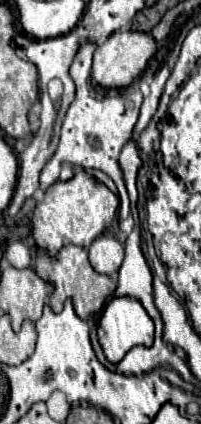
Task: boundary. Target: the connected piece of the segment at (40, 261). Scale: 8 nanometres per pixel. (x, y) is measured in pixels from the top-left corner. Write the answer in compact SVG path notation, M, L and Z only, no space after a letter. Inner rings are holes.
M66 246L54 258L50 258L46 252L38 250L34 270L40 278L44 278L48 282L54 282L54 292L50 296L50 308L54 312L60 312L62 306L64 306L64 300L72 298L74 310L82 320L88 320L90 316L98 316L102 312L102 306L106 304L106 300L114 294L114 286L116 286L114 278L98 274L92 268L92 264L88 262L86 250L80 248L80 246Z

